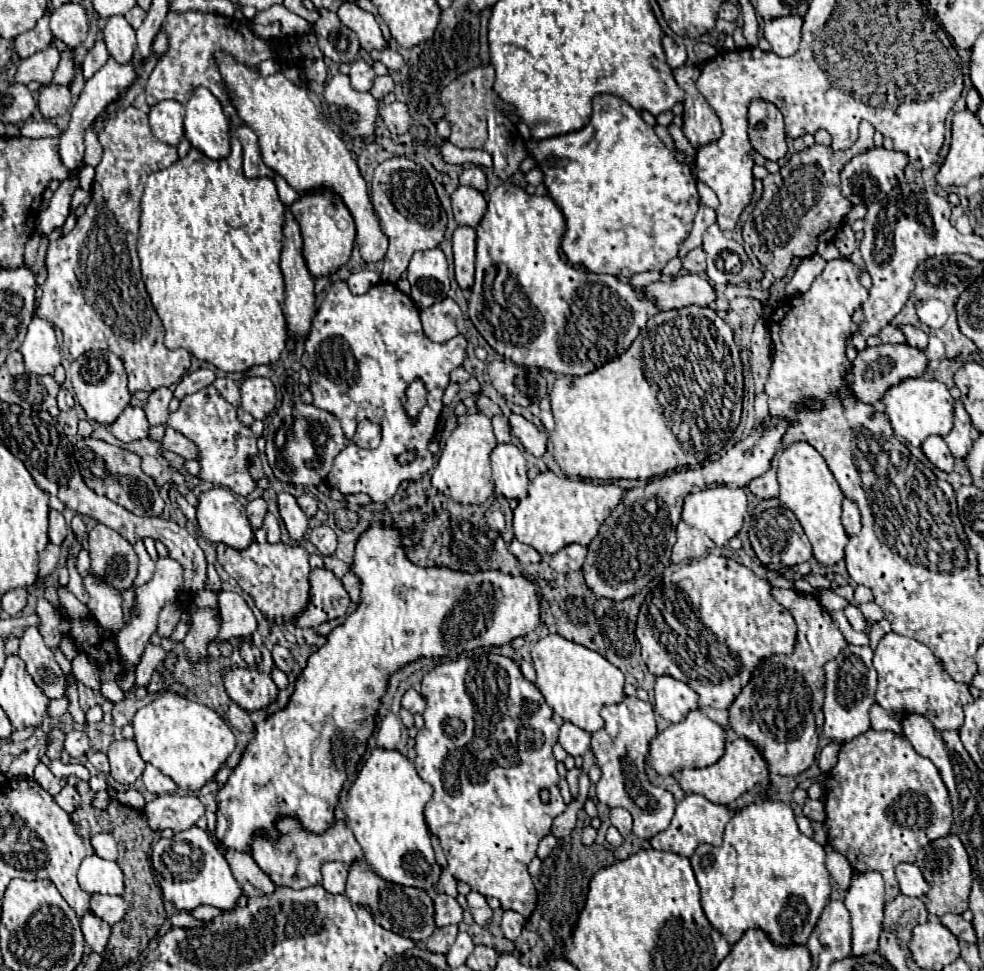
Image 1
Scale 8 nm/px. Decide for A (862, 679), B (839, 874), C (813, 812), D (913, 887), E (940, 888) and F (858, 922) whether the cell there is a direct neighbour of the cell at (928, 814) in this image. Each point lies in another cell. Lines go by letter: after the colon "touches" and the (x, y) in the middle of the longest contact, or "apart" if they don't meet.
A: touches (856, 735)
B: touches (843, 856)
C: touches (824, 813)
D: touches (895, 874)
E: touches (929, 842)
F: touches (881, 877)

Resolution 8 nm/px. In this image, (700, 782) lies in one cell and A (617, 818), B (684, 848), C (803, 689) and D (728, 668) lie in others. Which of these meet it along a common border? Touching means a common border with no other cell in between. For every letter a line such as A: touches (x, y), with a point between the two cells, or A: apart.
A: apart
B: touches (707, 798)
C: touches (760, 750)
D: apart

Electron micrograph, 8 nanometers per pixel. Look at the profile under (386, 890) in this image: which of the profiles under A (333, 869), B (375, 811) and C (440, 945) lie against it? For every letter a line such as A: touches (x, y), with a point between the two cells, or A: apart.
A: touches (346, 880)
B: touches (391, 882)
C: touches (430, 935)

